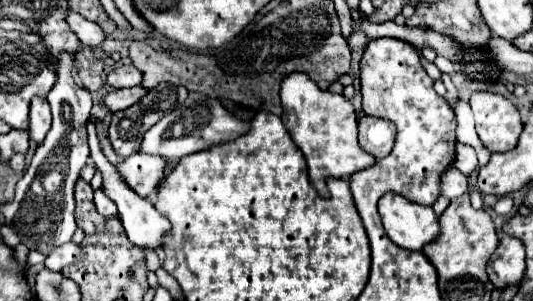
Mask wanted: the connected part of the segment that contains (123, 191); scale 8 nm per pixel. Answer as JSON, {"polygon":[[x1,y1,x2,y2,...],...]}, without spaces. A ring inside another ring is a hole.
{"polygon":[[87,121,86,129,87,134,89,134,91,158,93,158,93,162,95,162,95,168,97,168,97,170,101,172,101,176,103,176,103,192,105,192,105,196,107,196,109,200,113,200,113,202,117,204,117,208,119,208,119,218,121,218,121,222,123,222,123,228,125,228,129,240,131,240,133,244,137,244,139,248,157,248,157,246,161,246,161,240,163,240,165,232,171,228,171,224,167,222,167,218,163,218,163,214,159,214,159,212,155,210,155,206,153,206,147,198,135,194,135,192,123,182,123,176,119,174,117,166,113,166,113,164,105,158,101,146,99,146,99,138,97,138,97,130,95,130,94,123]]}

